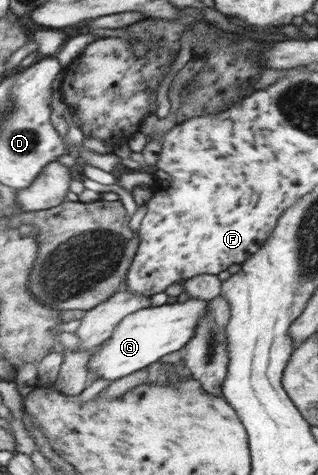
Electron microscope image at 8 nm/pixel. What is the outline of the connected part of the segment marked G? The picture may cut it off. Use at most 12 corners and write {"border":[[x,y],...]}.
{"border":[[208,303],[132,312],[87,360],[109,383],[195,335]]}

